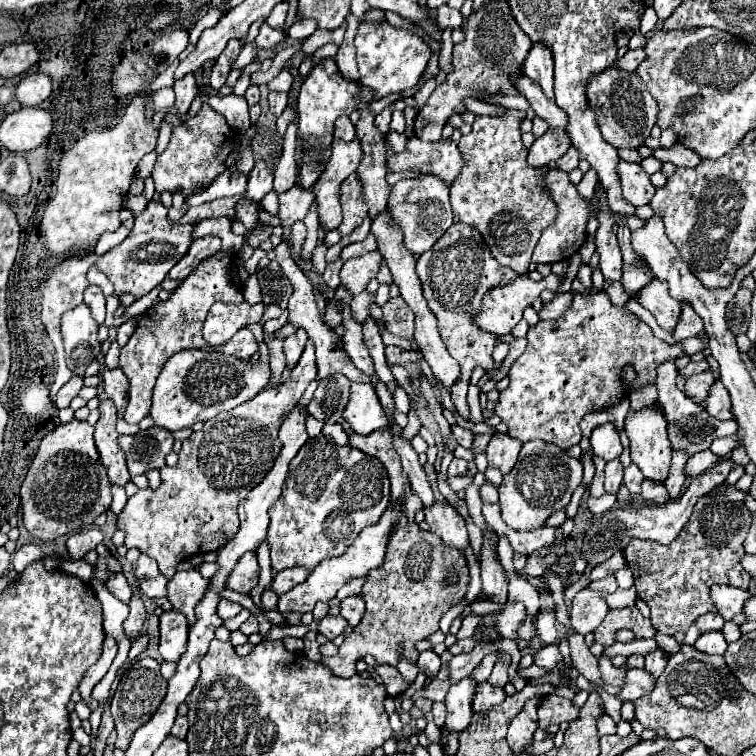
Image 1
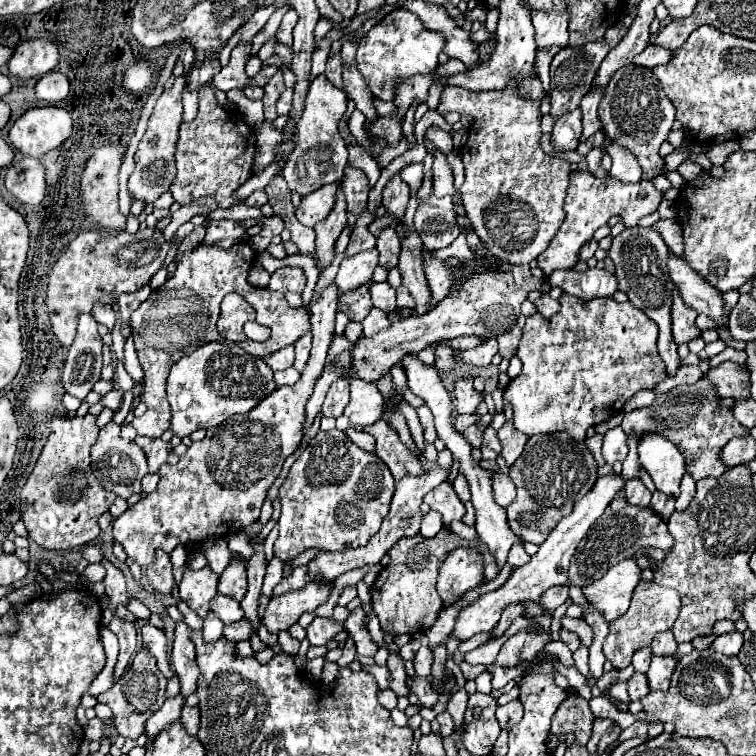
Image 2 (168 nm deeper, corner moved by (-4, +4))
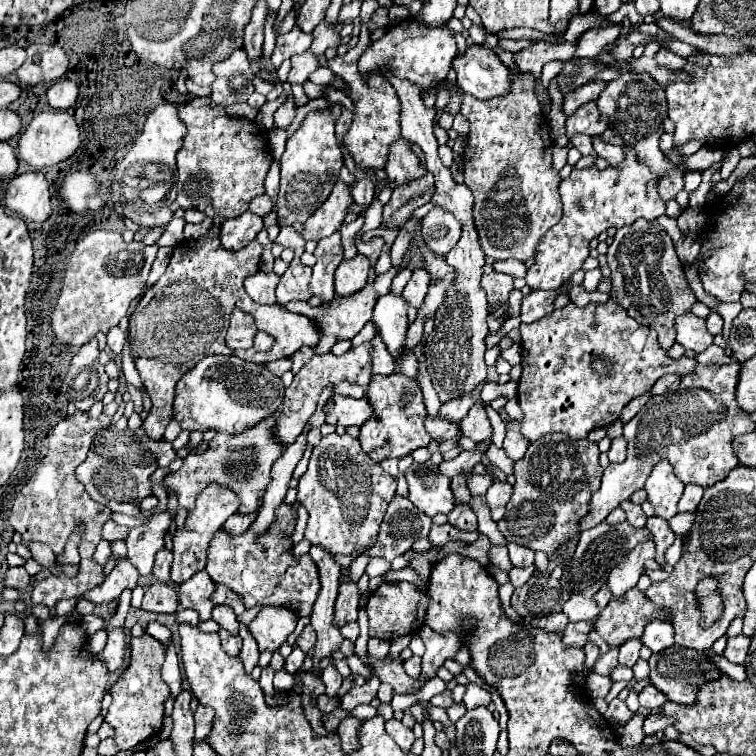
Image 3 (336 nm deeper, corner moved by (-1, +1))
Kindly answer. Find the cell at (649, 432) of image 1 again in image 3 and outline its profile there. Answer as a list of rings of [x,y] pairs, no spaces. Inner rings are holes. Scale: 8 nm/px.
[[[660,461],[646,481],[648,501],[656,515],[666,521],[678,513],[678,499],[682,497],[682,491],[684,483],[674,475],[674,469],[668,461]]]

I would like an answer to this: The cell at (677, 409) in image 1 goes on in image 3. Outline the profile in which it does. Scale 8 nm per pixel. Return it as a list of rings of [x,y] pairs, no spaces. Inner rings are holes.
[[[638,219],[630,227],[622,227],[616,231],[606,257],[608,267],[612,269],[610,297],[620,307],[626,307],[632,319],[644,323],[646,327],[656,329],[660,347],[668,351],[676,339],[674,331],[676,317],[688,313],[696,303],[696,297],[688,287],[682,263],[676,255],[670,235],[656,221]]]

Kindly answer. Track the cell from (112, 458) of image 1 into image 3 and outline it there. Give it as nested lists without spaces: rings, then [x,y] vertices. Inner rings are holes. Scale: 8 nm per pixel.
[[[122,417],[110,429],[102,431],[98,439],[92,443],[86,461],[76,469],[76,479],[86,487],[88,495],[94,501],[108,505],[116,513],[136,517],[142,513],[140,501],[152,495],[150,477],[156,469],[158,469],[156,455],[143,448],[143,443],[128,429],[128,419]]]

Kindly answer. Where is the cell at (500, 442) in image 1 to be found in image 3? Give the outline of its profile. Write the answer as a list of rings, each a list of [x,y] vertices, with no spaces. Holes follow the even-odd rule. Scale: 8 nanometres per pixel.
[[[510,421],[508,429],[506,429],[506,439],[504,439],[504,451],[512,461],[518,461],[524,457],[526,449],[528,449],[530,441],[526,441],[520,433],[520,423],[518,421]]]

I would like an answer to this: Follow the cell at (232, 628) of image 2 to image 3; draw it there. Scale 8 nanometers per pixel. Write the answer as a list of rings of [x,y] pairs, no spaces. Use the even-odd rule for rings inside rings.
[[[220,629],[218,635],[220,635],[220,641],[222,641],[222,649],[224,649],[228,655],[236,657],[236,655],[240,653],[240,649],[242,649],[242,639],[230,635],[226,629]]]

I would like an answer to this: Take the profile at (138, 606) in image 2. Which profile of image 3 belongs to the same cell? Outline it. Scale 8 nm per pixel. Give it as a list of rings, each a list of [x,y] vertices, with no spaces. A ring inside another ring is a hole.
[[[150,623],[148,629],[146,629],[146,633],[152,635],[152,637],[156,637],[156,639],[162,643],[164,651],[166,651],[166,647],[172,643],[172,635],[170,635],[170,631],[168,631],[164,625],[160,625],[160,623]]]

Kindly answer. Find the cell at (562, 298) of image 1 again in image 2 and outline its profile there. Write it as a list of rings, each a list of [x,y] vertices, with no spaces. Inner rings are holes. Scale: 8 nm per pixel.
[[[543,294],[543,296],[535,302],[535,306],[537,306],[539,314],[543,314],[545,318],[551,318],[551,316],[559,310],[559,302],[553,300],[549,294]]]

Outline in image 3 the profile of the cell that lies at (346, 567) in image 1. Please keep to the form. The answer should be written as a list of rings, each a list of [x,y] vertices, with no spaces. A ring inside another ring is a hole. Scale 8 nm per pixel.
[[[262,607],[258,617],[248,625],[260,651],[276,651],[294,631],[298,615],[286,607]]]

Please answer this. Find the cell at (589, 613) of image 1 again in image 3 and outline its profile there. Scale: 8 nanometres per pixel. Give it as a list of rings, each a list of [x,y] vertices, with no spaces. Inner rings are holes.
[[[646,541],[640,543],[640,547],[634,547],[634,551],[630,551],[626,555],[626,559],[622,563],[618,563],[610,577],[608,577],[608,585],[612,595],[624,595],[630,587],[634,587],[640,579],[640,575],[644,573],[644,561],[654,557],[654,543]]]

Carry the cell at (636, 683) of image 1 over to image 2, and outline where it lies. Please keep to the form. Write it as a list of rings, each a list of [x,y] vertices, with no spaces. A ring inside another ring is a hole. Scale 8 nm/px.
[[[653,656],[651,666],[647,670],[647,682],[649,682],[649,690],[667,690],[669,688],[669,680],[673,674],[673,668],[677,664],[677,658],[671,656]]]

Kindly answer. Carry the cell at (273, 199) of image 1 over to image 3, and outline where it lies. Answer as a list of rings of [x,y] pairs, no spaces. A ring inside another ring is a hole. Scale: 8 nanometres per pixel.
[[[274,161],[270,165],[270,171],[266,175],[266,181],[264,181],[264,187],[266,187],[266,195],[276,203],[276,195],[278,195],[278,185],[280,185],[280,165],[278,161]]]

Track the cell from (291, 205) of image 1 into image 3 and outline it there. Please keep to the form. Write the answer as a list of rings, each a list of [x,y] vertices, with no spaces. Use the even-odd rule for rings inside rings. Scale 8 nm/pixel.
[[[338,179],[326,203],[312,217],[308,217],[302,237],[306,241],[320,241],[338,231],[352,203],[354,199],[350,195],[350,189],[346,187],[346,183],[342,183],[342,179]]]

